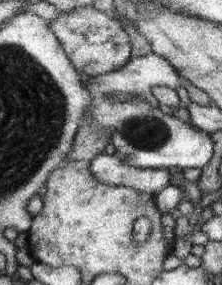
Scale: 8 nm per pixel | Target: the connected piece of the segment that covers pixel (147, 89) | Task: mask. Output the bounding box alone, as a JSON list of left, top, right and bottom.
[84,51,185,107]

